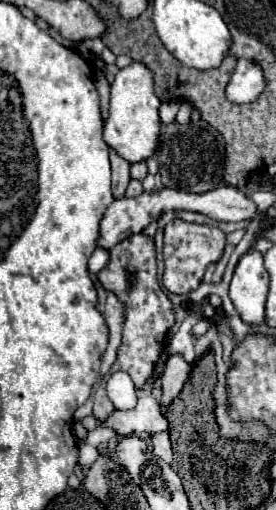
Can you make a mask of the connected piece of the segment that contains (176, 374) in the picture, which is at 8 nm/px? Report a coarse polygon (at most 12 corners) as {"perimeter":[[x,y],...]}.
{"perimeter":[[181,355],[167,360],[163,380],[163,412],[181,392],[191,366]]}

